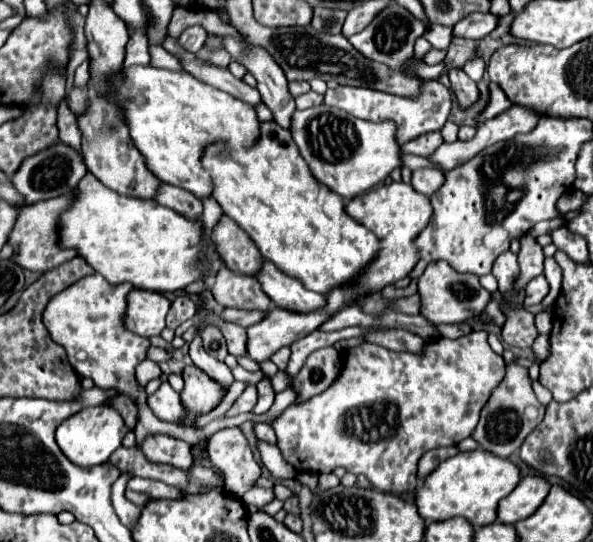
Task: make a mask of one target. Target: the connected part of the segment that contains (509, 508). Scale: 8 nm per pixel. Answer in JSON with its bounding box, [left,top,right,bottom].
[498,476,550,524]

